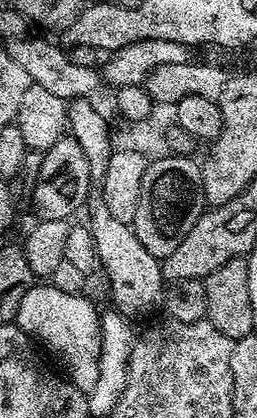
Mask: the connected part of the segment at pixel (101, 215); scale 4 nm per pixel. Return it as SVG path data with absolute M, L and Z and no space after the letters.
M96 182L90 186L84 212L89 215L86 225L96 242L99 265L109 280L113 309L126 319L136 320L136 317L150 313L157 305L159 307L166 289L161 261L141 245L131 225L112 217L101 183Z

